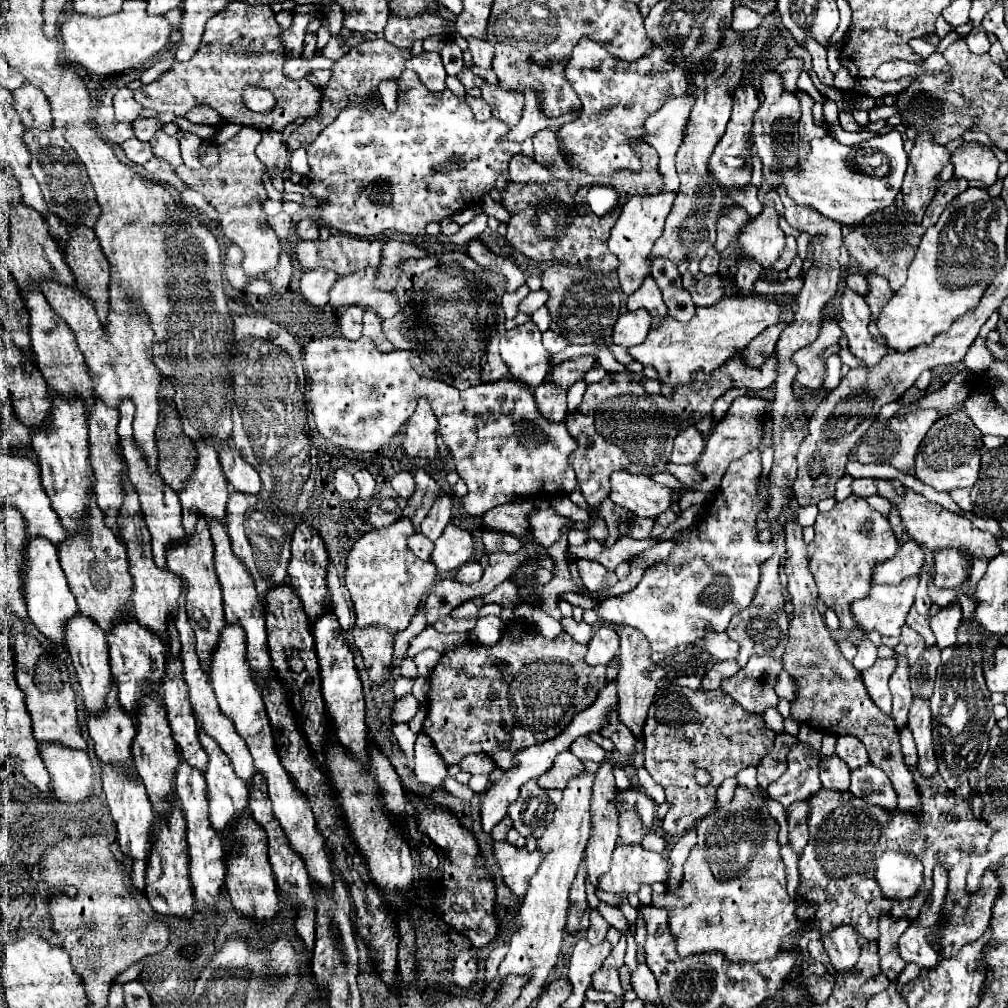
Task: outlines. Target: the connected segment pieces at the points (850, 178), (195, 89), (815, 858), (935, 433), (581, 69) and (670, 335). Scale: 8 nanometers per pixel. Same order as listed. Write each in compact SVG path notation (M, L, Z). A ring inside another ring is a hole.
M900 133L884 135L884 139L880 139L880 151L886 155L888 173L884 177L874 177L864 173L864 169L860 167L860 155L864 153L860 145L848 147L826 135L822 139L812 141L808 157L800 161L800 169L794 167L790 171L778 173L778 177L782 179L782 185L788 187L788 195L796 203L814 207L824 217L836 219L842 225L860 225L870 213L882 211L896 201L908 169L908 155L904 151ZM894 137L898 141L894 141Z
M232 1L222 13L216 13L204 31L202 45L188 63L176 63L172 71L158 81L142 85L134 91L134 99L152 111L174 113L184 117L196 105L210 105L224 121L260 127L262 131L284 131L296 119L310 119L320 113L320 89L308 79L288 79L284 75L284 47L280 45L280 25L268 5L242 5ZM246 85L260 85L270 89L276 97L276 107L270 113L254 113L242 103L242 89Z
M914 769L914 779L922 795L924 815L920 819L900 811L888 813L882 807L874 807L858 797L852 797L850 791L840 793L820 789L820 793L810 799L810 839L798 861L798 895L806 903L818 903L818 911L812 923L806 925L806 931L820 929L820 935L826 937L832 929L840 925L852 925L860 937L866 937L870 941L879 939L878 919L884 911L884 895L880 893L880 885L876 885L874 873L876 857L880 857L884 849L908 849L910 853L916 853L924 867L924 881L920 885L922 891L912 899L912 905L890 905L890 913L894 913L894 917L906 915L910 921L916 919L932 889L934 863L942 861L952 877L952 871L956 875L958 869L964 865L964 857L986 851L992 829L972 815L970 803L958 799L954 791L946 787L940 775L924 779L918 769Z
M966 413L944 415L930 427L924 441L920 443L920 449L916 453L914 477L926 485L932 485L936 491L972 487L978 481L982 451L982 433Z
M582 39L572 57L570 63L566 65L566 79L572 83L574 91L578 93L580 101L582 101L582 109L578 111L578 119L572 123L566 123L558 129L558 141L560 141L560 149L566 151L570 165L586 171L588 175L616 175L618 171L640 171L640 161L632 151L632 141L644 141L644 121L656 113L670 97L680 97L680 95L688 95L688 83L686 83L686 75L678 65L672 65L670 61L662 59L662 51L656 49L650 57L640 57L638 61L616 61L614 57L610 57L606 53L604 47L600 47L598 43L590 41L590 39Z
M760 295L726 297L716 301L712 307L698 307L696 317L688 323L664 317L660 327L652 329L644 343L628 349L628 353L642 365L654 365L666 385L688 385L696 369L704 369L704 373L716 371L718 367L726 365L738 351L742 351L756 335L776 323L794 323L794 309L786 303Z

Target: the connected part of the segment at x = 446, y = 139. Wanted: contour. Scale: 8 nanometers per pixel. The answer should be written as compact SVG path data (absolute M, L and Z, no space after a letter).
M404 71L398 83L402 91L398 93L398 109L394 115L384 107L368 111L364 105L352 103L306 149L310 165L308 177L312 179L308 189L314 197L328 201L328 205L320 205L320 221L328 229L362 239L374 239L392 229L410 237L422 237L430 221L442 221L468 205L478 205L496 185L498 175L508 175L510 159L520 153L518 143L500 139L508 133L508 125L496 117L478 123L464 97L458 99L448 89L442 93L428 91L416 79L414 71Z

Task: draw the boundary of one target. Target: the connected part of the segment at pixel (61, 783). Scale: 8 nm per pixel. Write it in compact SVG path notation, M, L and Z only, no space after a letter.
M38 743L40 757L50 775L50 791L62 803L82 805L92 795L94 773L86 751L74 751L64 745Z

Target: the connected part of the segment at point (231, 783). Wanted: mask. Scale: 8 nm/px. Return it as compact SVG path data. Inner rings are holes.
M202 731L198 733L198 737L200 737L204 751L208 753L208 767L204 771L204 779L208 785L206 795L208 795L208 803L210 803L210 823L218 835L226 835L228 829L232 827L232 823L236 821L236 817L248 807L248 785L244 785L244 781L240 781L240 777L236 777L236 773L232 773L228 755L216 745L216 741L212 737L204 735Z

